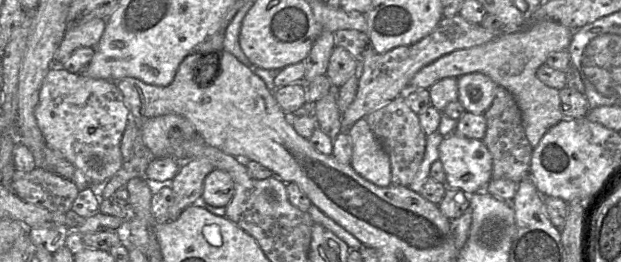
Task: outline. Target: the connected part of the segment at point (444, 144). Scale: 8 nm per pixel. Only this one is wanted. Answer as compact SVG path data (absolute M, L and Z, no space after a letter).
M455 132L443 138L439 146L439 161L446 172L446 186L473 195L492 179L492 156L482 140L466 138Z

